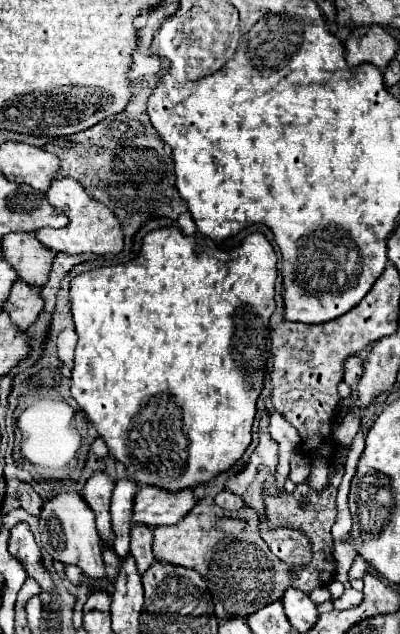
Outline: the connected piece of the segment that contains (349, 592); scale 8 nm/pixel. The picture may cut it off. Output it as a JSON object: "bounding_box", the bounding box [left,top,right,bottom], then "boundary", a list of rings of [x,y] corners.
{"bounding_box":[332,589,362,611],"boundary":[[[346,589],[338,599],[332,599],[332,605],[336,611],[344,611],[344,609],[352,609],[356,605],[360,605],[362,601],[362,593],[356,591],[356,589]]]}

